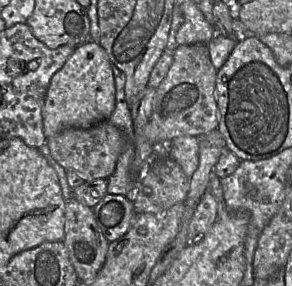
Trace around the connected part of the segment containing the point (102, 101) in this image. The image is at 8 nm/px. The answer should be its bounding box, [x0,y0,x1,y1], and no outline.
[42,41,115,139]

